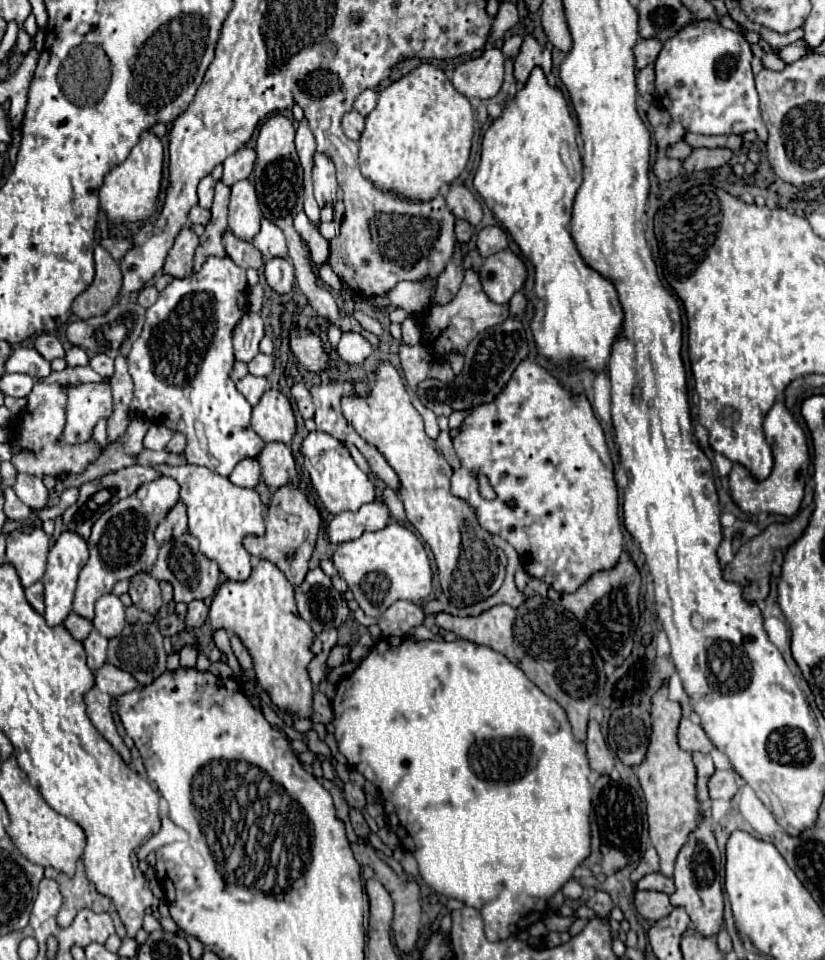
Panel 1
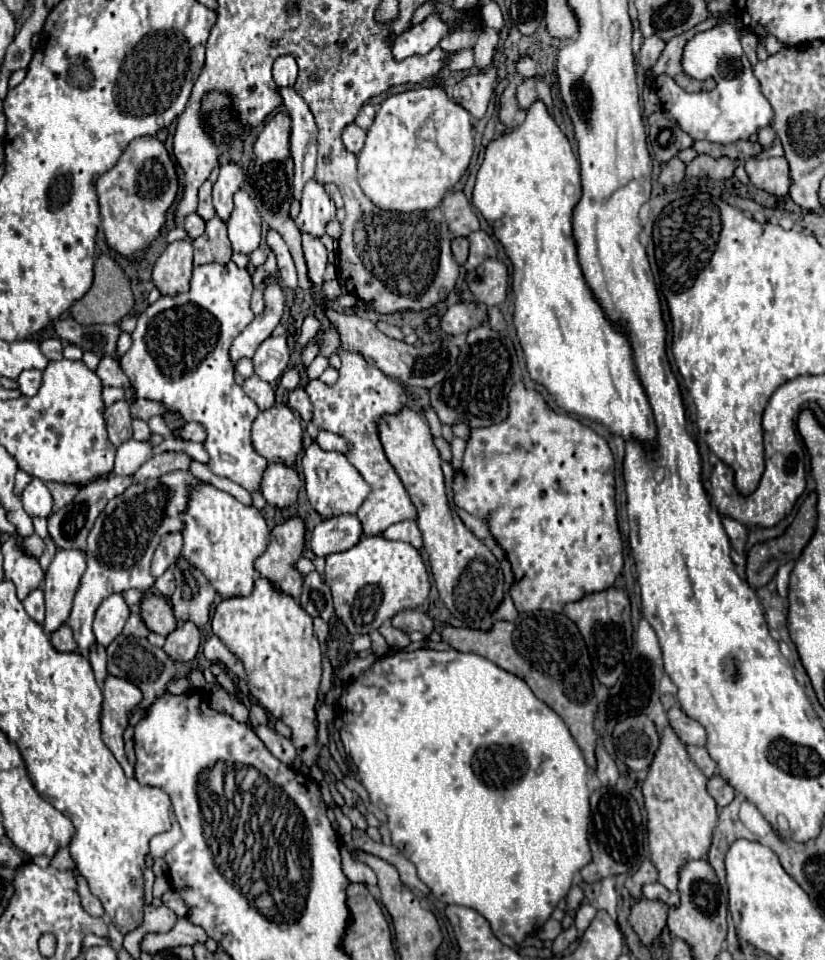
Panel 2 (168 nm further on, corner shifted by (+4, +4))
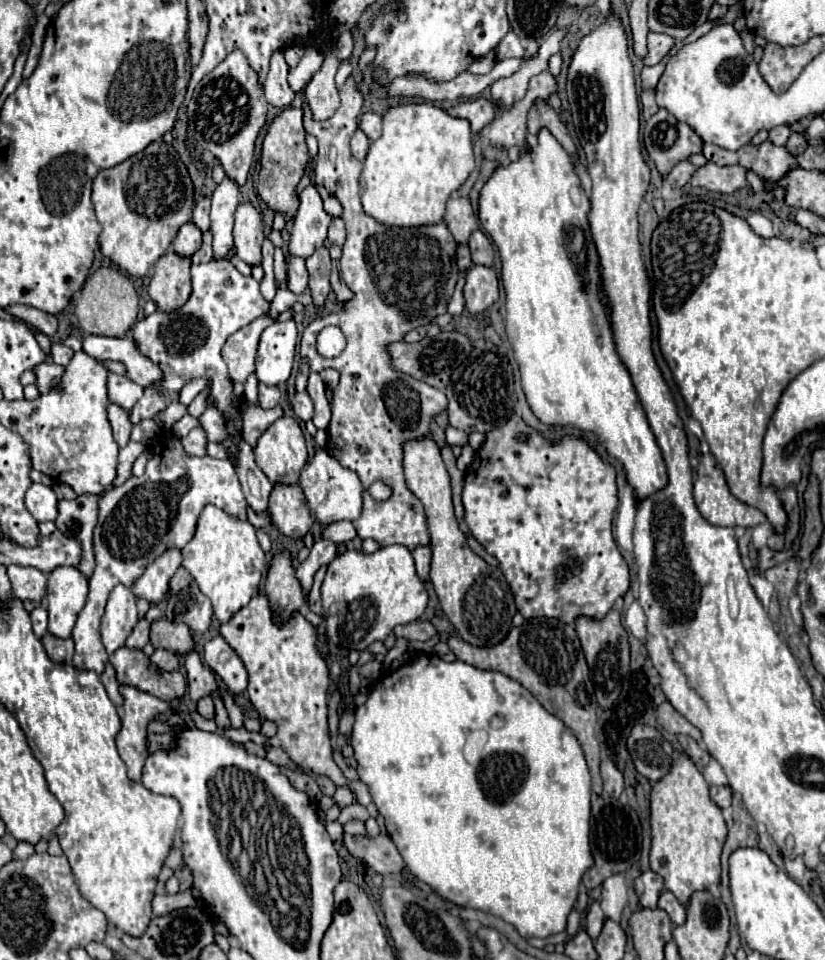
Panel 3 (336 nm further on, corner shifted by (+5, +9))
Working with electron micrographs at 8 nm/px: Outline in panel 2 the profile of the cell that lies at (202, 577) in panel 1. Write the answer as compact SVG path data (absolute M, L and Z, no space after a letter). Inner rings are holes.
M179 556L177 562L171 566L177 582L177 590L171 596L171 606L177 618L191 620L199 628L207 624L211 604L215 600L215 588L205 578L201 570L197 570L185 556Z

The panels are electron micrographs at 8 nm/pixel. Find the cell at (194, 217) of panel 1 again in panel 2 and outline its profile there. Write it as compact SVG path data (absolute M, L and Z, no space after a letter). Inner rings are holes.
M193 212L193 214L189 214L189 216L185 218L183 228L189 232L191 238L197 238L197 236L203 234L203 230L205 230L205 222L203 222L203 218L201 218L199 214Z

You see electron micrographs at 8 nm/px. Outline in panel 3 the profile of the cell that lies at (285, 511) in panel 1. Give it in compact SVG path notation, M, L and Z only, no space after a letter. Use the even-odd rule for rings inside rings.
M280 553L272 559L266 577L266 595L270 601L270 609L284 621L288 621L292 613L300 611L304 593L298 585L288 553Z

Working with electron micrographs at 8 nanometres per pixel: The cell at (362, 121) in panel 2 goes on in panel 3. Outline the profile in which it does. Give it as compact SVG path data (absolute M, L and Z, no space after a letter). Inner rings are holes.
M364 113L360 121L360 129L366 133L370 141L376 141L382 135L382 117L376 113Z

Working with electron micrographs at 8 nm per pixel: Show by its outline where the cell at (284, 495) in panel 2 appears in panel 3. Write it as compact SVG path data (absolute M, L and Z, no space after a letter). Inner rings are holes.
M274 485L270 495L270 517L280 533L294 539L302 539L310 533L314 523L300 485Z

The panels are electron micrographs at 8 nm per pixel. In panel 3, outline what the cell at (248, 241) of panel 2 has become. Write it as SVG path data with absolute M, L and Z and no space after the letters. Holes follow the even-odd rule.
M240 203L236 209L234 223L234 247L236 257L248 263L250 267L262 263L262 219L260 213L250 203Z

